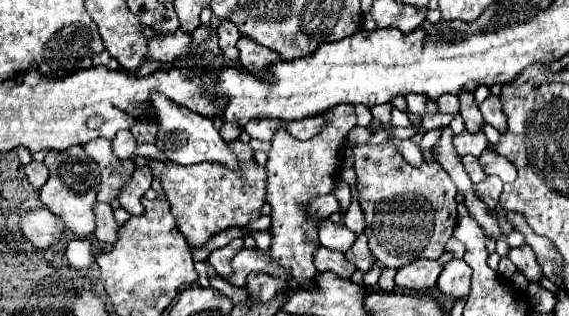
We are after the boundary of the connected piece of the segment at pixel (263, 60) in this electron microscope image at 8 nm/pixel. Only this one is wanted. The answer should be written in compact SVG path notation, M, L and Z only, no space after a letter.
M246 38L238 40L238 50L240 50L242 68L260 78L266 76L266 68L270 68L274 62L280 60L278 52L270 48L262 48L260 44L254 44L252 40L246 40Z

